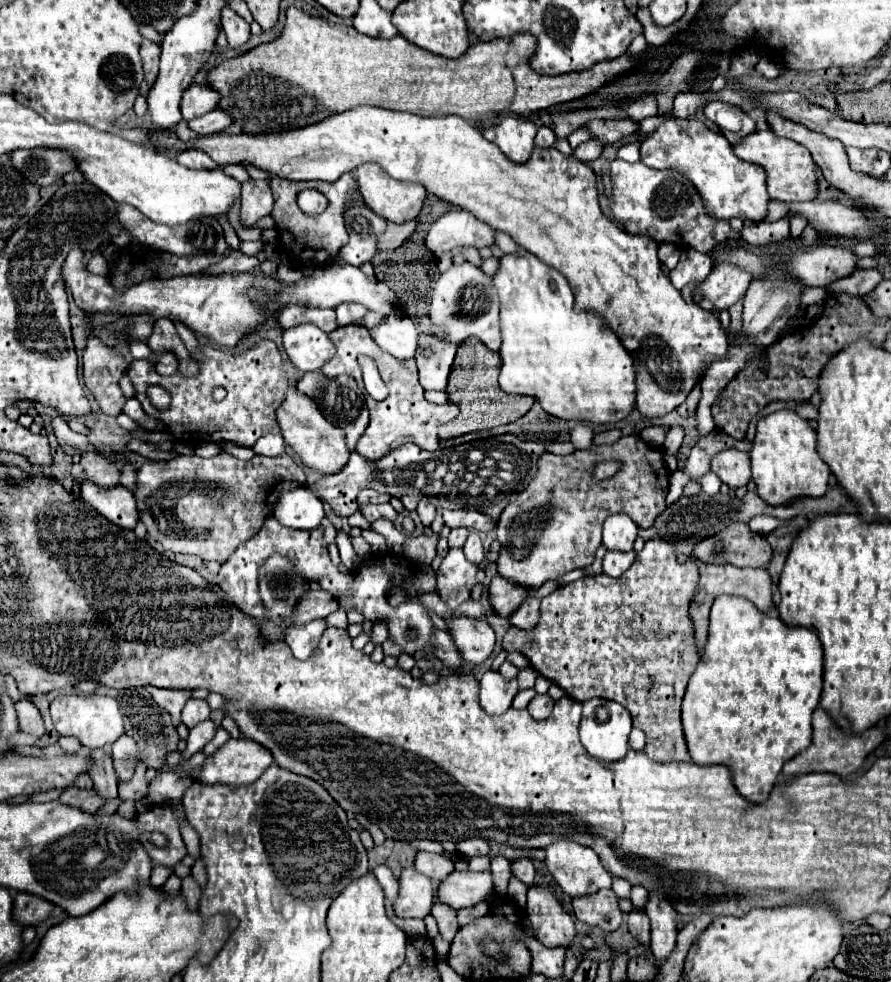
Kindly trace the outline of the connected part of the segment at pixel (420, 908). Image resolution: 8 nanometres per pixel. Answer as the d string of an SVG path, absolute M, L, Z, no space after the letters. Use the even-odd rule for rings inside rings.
M413 866L403 868L399 876L399 894L393 902L397 918L425 918L435 902L435 884Z

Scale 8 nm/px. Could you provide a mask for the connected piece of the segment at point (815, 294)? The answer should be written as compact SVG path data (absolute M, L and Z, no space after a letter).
M809 288L801 296L801 306L811 306L811 304L817 304L817 302L823 302L825 296L827 296L825 288Z

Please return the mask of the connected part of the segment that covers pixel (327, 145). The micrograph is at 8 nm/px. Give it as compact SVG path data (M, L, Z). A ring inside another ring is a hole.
M355 108L351 112L343 112L339 116L331 116L325 118L323 122L305 126L305 128L297 128L297 130L289 130L289 132L279 132L279 134L261 134L261 136L249 136L249 134L211 134L211 136L201 136L197 142L189 142L187 148L199 148L205 150L219 166L227 166L227 164L247 164L247 166L255 166L259 170L271 172L279 178L287 178L287 180L323 180L323 182L335 182L341 174L355 170L357 166L365 164L365 162L377 162L391 178L397 180L405 180L405 182L419 182L423 184L429 192L433 192L435 196L439 196L441 200L447 200L463 210L473 212L479 220L487 222L489 226L493 226L495 230L501 230L505 234L509 234L523 250L535 254L539 260L543 260L545 264L557 268L559 272L565 274L565 278L569 280L573 292L575 292L575 308L577 312L585 310L585 312L593 312L595 316L599 316L603 320L603 324L617 334L617 338L621 340L621 344L629 350L629 354L633 356L635 362L635 370L637 370L637 408L645 418L659 418L665 416L669 412L673 412L677 406L681 406L685 402L685 398L689 396L689 392L693 390L695 384L701 382L701 378L705 376L705 372L709 370L711 364L705 364L705 360L709 360L709 356L725 356L729 342L725 336L725 330L721 328L721 322L717 316L713 316L711 312L703 310L699 304L693 302L685 302L685 298L681 296L681 292L669 282L669 278L661 272L661 264L657 258L657 242L649 240L645 236L631 236L625 230L617 228L617 224L607 218L601 208L599 208L599 198L597 198L597 180L595 180L595 172L581 160L573 158L573 156L565 156L561 154L557 148L535 148L533 156L529 158L529 162L525 164L511 164L509 160L505 160L505 154L497 148L497 144L485 140L481 136L479 130L475 130L467 120L457 118L457 116L443 116L443 118L423 118L423 116L415 116L415 114L401 114L401 112L389 112L389 110L379 110L379 108Z

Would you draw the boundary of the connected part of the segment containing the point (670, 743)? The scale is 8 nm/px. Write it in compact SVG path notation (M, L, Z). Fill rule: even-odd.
M653 536L651 540L645 542L645 548L637 554L635 562L631 564L629 570L625 570L619 578L611 578L607 574L599 574L599 576L583 576L579 578L577 582L571 582L571 584L565 584L565 586L559 586L553 594L549 594L547 598L541 600L541 620L539 624L531 630L531 632L525 632L525 630L519 630L519 628L509 628L505 638L503 638L503 648L507 652L513 652L513 650L519 650L521 654L525 654L533 666L535 672L539 672L541 676L545 676L547 680L551 680L553 684L561 686L565 690L565 694L577 702L585 702L585 700L591 700L591 698L609 698L613 702L619 702L623 704L631 718L633 718L633 726L643 730L647 734L647 746L645 746L645 754L651 758L651 760L659 760L659 762L665 762L665 760L691 760L689 758L689 752L687 752L687 744L685 744L685 736L683 736L683 726L681 726L681 700L683 700L683 694L685 694L685 688L687 688L687 680L689 676L695 672L695 666L699 662L699 654L697 654L697 648L695 648L695 642L693 642L693 622L689 618L689 600L693 598L695 590L697 590L697 582L699 582L699 572L697 572L697 566L693 562L685 562L681 564L677 560L677 550L673 544L669 544L667 540L661 540L661 536Z

